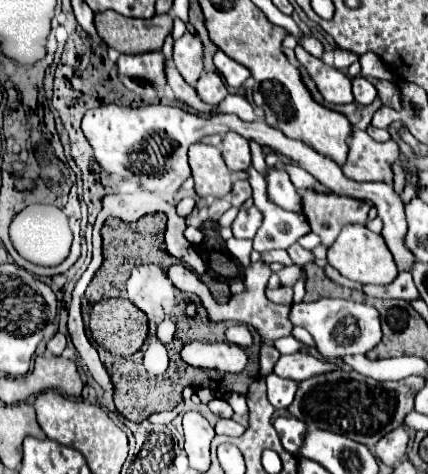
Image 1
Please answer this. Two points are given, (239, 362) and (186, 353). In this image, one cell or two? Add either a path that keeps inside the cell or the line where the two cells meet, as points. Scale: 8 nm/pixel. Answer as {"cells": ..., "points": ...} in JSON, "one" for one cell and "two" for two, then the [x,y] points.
{"cells":"one","points":[[212,356]]}

